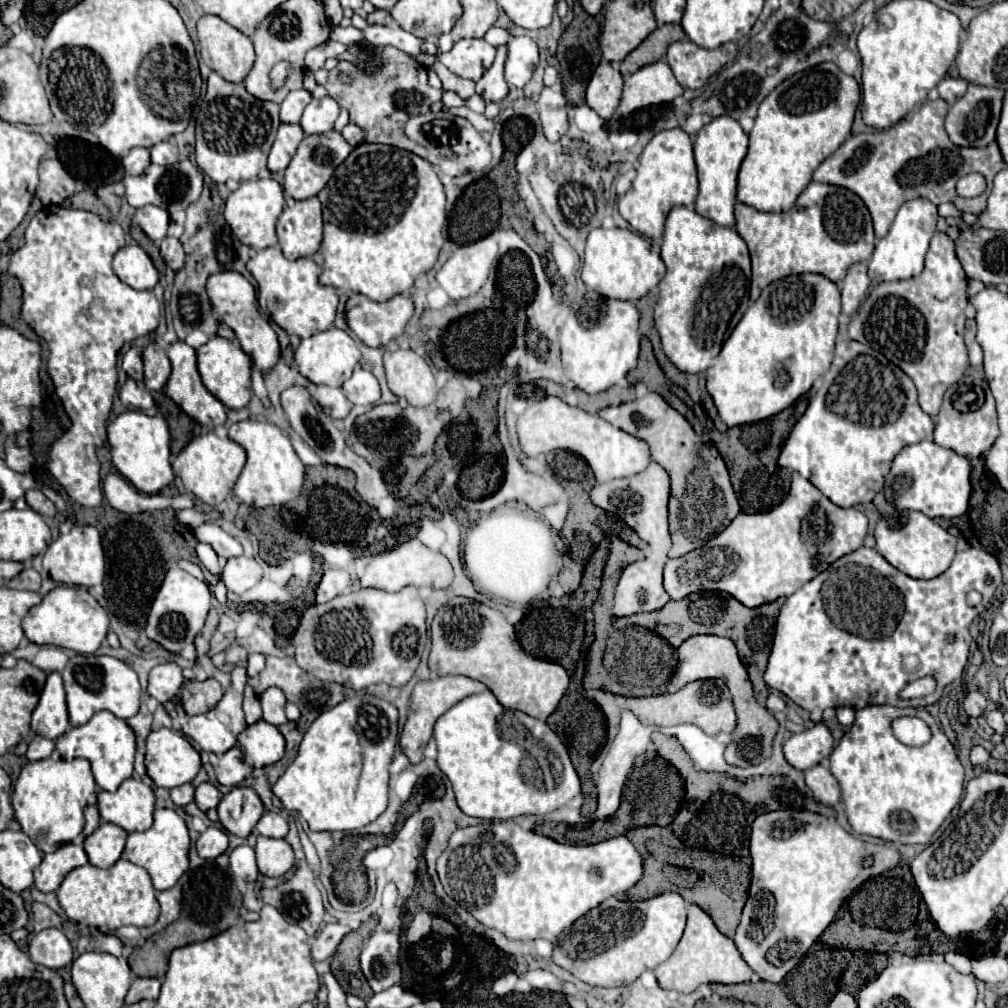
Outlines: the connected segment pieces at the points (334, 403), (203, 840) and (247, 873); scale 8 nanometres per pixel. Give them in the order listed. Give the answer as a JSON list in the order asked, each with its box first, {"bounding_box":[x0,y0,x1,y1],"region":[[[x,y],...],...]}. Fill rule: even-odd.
[{"bounding_box":[310,384,352,418],"region":[[[320,384],[320,386],[314,386],[312,390],[310,390],[310,394],[312,394],[312,398],[324,408],[324,412],[328,412],[332,418],[346,418],[348,414],[350,414],[350,410],[352,410],[352,404],[350,404],[350,400],[344,396],[344,392],[342,392],[342,388],[332,388],[332,386],[324,386],[324,384]]]},{"bounding_box":[196,826,228,858],"region":[[[210,826],[206,832],[200,834],[196,840],[196,850],[200,858],[218,858],[228,848],[228,836],[224,830]]]},{"bounding_box":[230,846,258,882],"region":[[[238,846],[230,854],[230,868],[234,876],[244,878],[246,882],[254,882],[258,878],[258,866],[256,866],[256,856],[250,846]]]}]

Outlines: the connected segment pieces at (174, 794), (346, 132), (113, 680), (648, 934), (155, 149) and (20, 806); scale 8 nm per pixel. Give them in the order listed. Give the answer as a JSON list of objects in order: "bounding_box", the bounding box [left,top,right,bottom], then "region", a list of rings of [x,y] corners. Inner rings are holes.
[{"bounding_box":[170,784,194,806],"region":[[[182,784],[170,790],[170,798],[176,806],[186,806],[194,800],[194,786],[192,784]]]},{"bounding_box":[342,124,364,146],"region":[[[346,124],[344,130],[342,130],[342,136],[344,136],[346,142],[352,144],[352,146],[360,146],[360,144],[364,142],[364,132],[362,132],[362,128],[358,128],[356,124]]]},{"bounding_box":[64,654,140,726],"region":[[[76,654],[68,660],[64,672],[64,688],[66,688],[66,704],[68,704],[68,714],[70,722],[74,726],[86,724],[96,712],[108,710],[118,718],[132,718],[138,712],[140,706],[140,682],[136,672],[124,664],[118,658],[112,656],[84,656]]]},{"bounding_box":[552,892,686,988],"region":[[[664,892],[660,896],[654,896],[642,902],[608,898],[600,906],[592,908],[586,916],[578,918],[572,926],[568,926],[558,936],[552,958],[558,966],[566,968],[578,980],[590,986],[604,986],[604,988],[624,986],[646,974],[655,975],[654,970],[658,964],[662,964],[678,946],[684,932],[684,924],[686,924],[686,902],[676,892]]]},{"bounding_box":[152,140,178,164],"region":[[[164,140],[158,142],[156,146],[152,146],[152,162],[156,164],[174,164],[178,160],[178,146],[172,140]]]},{"bounding_box":[12,736,100,852],"region":[[[34,736],[28,742],[26,758],[36,762],[28,762],[22,768],[12,794],[12,806],[16,812],[14,816],[20,822],[22,832],[26,832],[42,852],[54,852],[60,844],[66,842],[80,844],[100,826],[96,782],[90,770],[90,762],[84,758],[50,758],[52,752],[54,742],[44,736]]]}]

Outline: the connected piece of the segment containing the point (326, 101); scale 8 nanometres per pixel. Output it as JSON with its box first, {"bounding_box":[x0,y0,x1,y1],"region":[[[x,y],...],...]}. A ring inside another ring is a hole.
{"bounding_box":[300,98,340,134],"region":[[[312,98],[312,102],[306,106],[300,126],[304,134],[322,134],[332,130],[336,118],[340,114],[340,106],[334,98]]]}

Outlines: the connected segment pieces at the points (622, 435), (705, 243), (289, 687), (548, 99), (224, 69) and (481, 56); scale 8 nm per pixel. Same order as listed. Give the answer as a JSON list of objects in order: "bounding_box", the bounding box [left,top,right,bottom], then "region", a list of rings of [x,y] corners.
[{"bounding_box":[518,396,650,482],"region":[[[546,396],[526,408],[526,412],[518,418],[518,436],[526,456],[538,456],[552,450],[570,450],[580,454],[590,464],[596,482],[634,476],[650,464],[650,448],[644,440],[614,428],[598,414],[588,414],[582,408],[568,406],[556,396]]]},{"bounding_box":[654,206,750,374],"region":[[[678,206],[668,214],[662,260],[666,264],[666,276],[658,284],[659,294],[654,308],[654,322],[666,356],[676,364],[678,370],[688,374],[700,374],[712,366],[712,358],[718,356],[724,334],[730,326],[732,316],[740,304],[750,300],[750,254],[742,236],[734,228],[720,226],[688,206]]]},{"bounding_box":[248,656,308,702],"region":[[[268,656],[266,668],[260,674],[248,678],[248,686],[252,686],[256,696],[260,696],[266,688],[276,686],[286,694],[288,702],[296,702],[306,684],[308,684],[308,674],[302,668],[298,668],[292,656],[284,658]]]},{"bounding_box":[536,86,570,142],"region":[[[544,86],[542,94],[536,102],[540,112],[540,122],[544,128],[544,136],[550,142],[558,142],[570,128],[568,122],[568,102],[562,90],[554,90],[552,86]]]},{"bounding_box":[198,14,254,82],"region":[[[206,14],[198,20],[198,42],[202,60],[228,82],[242,82],[254,64],[252,40],[218,16]]]},{"bounding_box":[438,38,496,82],"region":[[[464,38],[452,46],[448,52],[440,52],[438,60],[456,76],[478,82],[482,74],[494,62],[496,48],[484,38]]]}]

